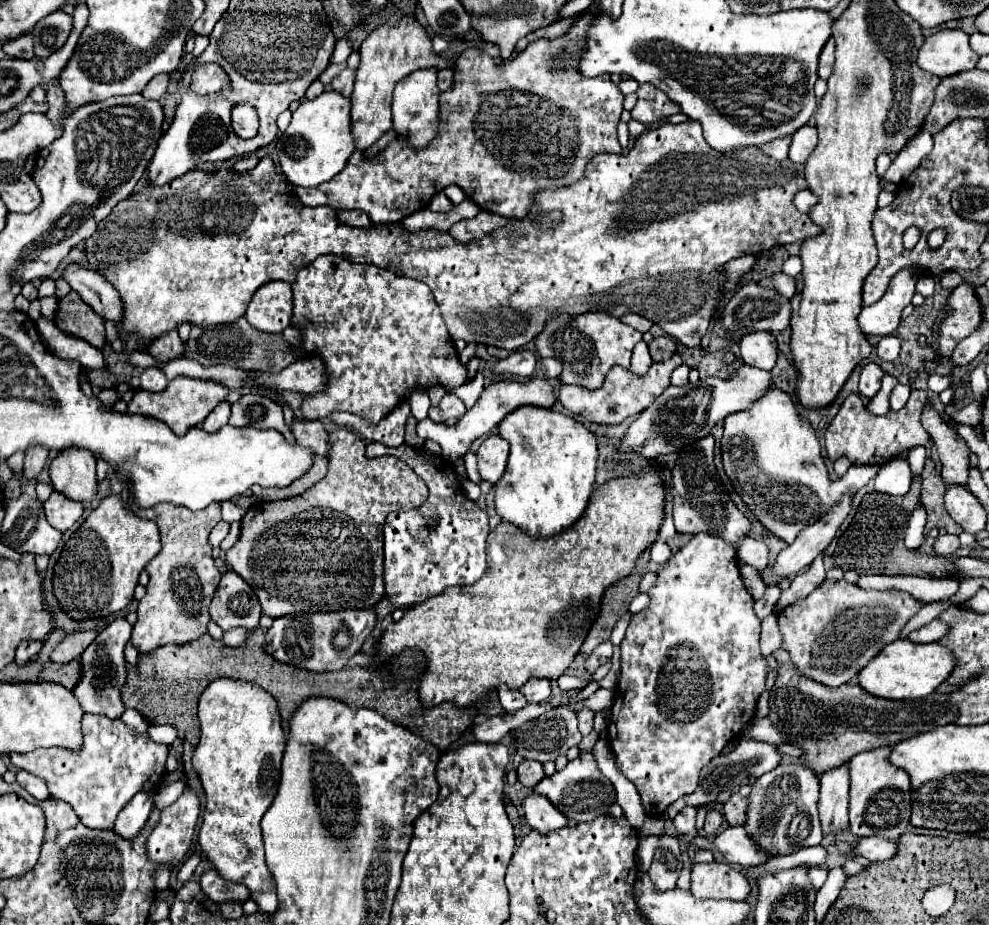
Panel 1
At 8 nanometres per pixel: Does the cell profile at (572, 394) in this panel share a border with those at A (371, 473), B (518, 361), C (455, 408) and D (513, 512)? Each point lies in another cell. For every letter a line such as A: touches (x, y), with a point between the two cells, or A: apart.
A: apart
B: apart
C: apart
D: touches (575, 416)

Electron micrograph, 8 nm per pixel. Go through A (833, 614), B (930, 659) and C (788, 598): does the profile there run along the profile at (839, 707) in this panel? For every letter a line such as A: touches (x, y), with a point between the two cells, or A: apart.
A: touches (811, 677)
B: touches (869, 692)
C: apart

